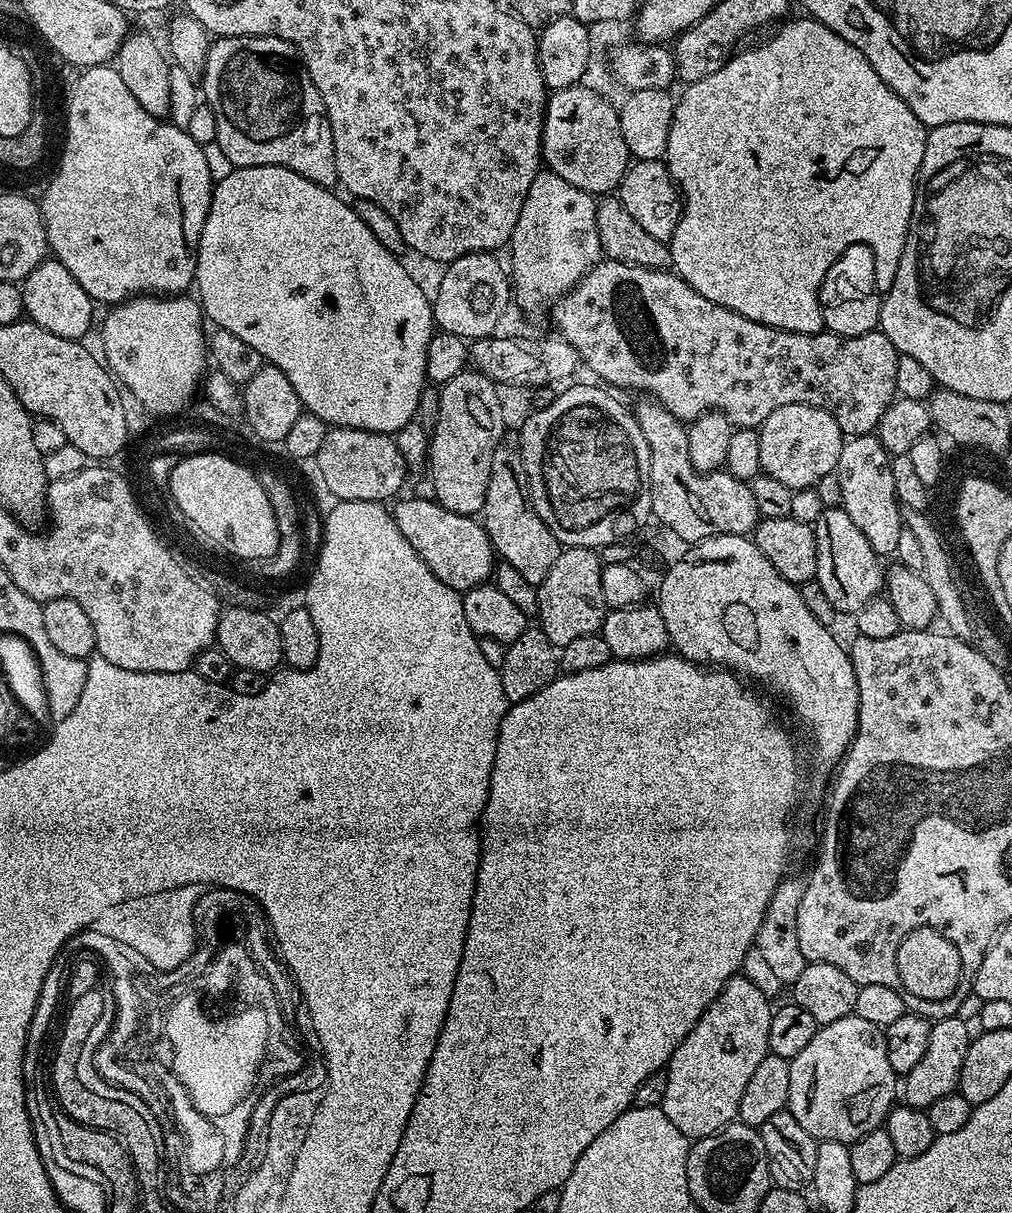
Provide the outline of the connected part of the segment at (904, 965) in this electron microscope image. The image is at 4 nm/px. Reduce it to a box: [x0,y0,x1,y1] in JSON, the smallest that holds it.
[894,930,972,1010]

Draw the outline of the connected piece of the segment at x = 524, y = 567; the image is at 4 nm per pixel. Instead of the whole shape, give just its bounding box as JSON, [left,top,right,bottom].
[482,431,562,586]

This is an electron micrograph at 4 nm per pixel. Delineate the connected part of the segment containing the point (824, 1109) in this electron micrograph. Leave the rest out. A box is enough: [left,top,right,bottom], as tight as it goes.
[787,1014,898,1145]

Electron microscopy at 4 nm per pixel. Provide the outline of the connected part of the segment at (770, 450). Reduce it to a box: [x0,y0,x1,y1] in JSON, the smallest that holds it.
[758,403,845,491]

